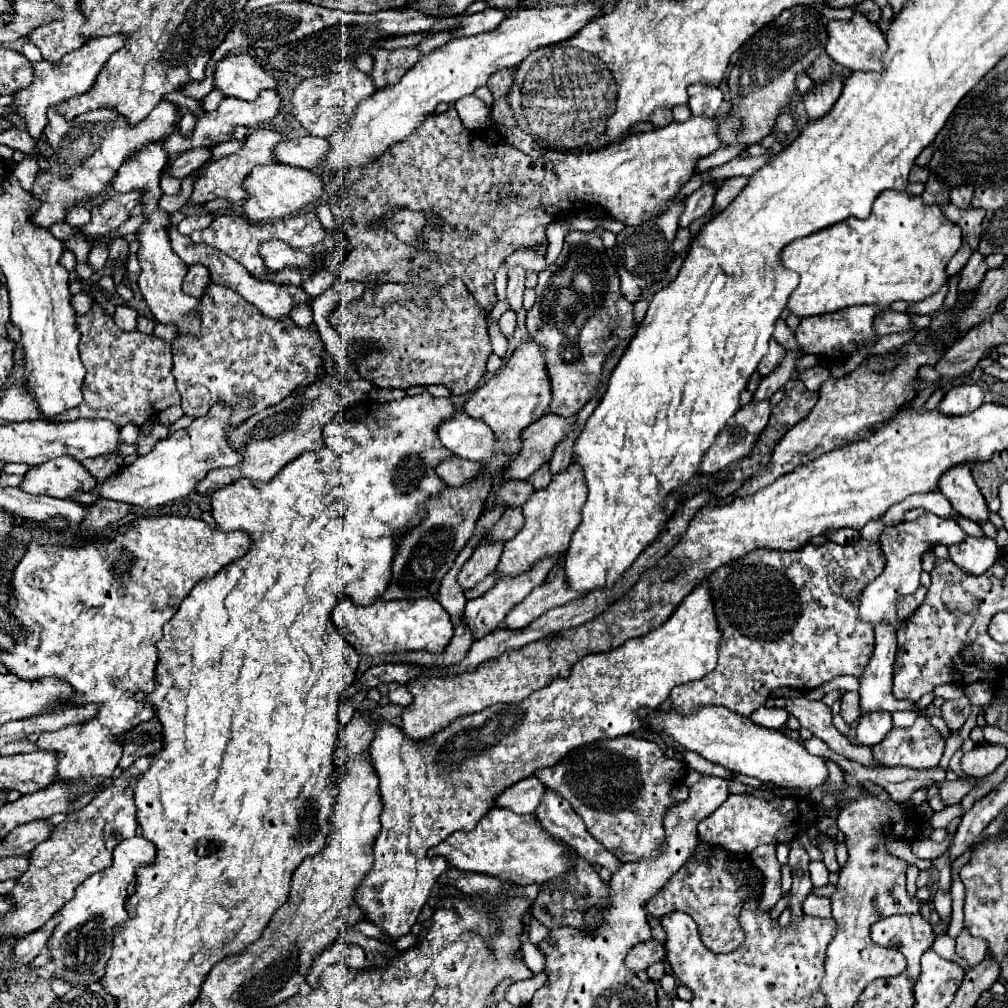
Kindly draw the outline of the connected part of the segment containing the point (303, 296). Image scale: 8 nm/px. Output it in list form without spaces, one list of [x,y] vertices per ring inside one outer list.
[[[168,226],[168,236],[170,236],[170,242],[172,242],[172,250],[182,258],[182,262],[186,266],[192,266],[192,264],[202,264],[206,266],[210,272],[212,272],[212,280],[214,284],[220,284],[220,286],[228,286],[232,288],[234,292],[238,292],[244,300],[248,300],[250,304],[254,304],[264,316],[272,316],[272,318],[288,318],[290,312],[300,306],[300,304],[312,304],[312,296],[308,296],[300,286],[280,286],[280,284],[274,284],[274,282],[260,282],[256,280],[252,274],[248,274],[248,270],[232,260],[230,256],[218,252],[216,248],[210,248],[206,244],[194,244],[188,236],[182,236],[174,226]]]

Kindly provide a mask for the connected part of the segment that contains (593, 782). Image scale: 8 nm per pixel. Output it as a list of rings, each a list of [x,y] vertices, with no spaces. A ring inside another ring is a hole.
[[[622,736],[616,740],[602,740],[596,744],[586,744],[584,748],[578,748],[576,752],[570,752],[568,758],[562,760],[562,764],[542,768],[534,776],[538,776],[544,786],[556,794],[560,794],[564,800],[568,800],[574,808],[574,812],[584,820],[586,830],[612,854],[618,856],[620,862],[638,862],[642,858],[652,860],[656,858],[664,848],[664,816],[666,812],[678,804],[678,800],[672,796],[672,790],[684,780],[688,766],[684,760],[666,758],[658,744],[634,738],[634,736]]]

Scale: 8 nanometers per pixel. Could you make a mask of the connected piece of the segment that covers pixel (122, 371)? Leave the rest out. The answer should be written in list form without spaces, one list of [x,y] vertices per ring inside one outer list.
[[[94,304],[92,312],[86,316],[78,316],[76,324],[80,328],[80,358],[82,364],[86,368],[86,378],[84,378],[84,402],[68,412],[64,412],[64,416],[56,416],[56,420],[78,420],[78,418],[106,418],[112,420],[114,424],[128,424],[128,422],[136,422],[136,424],[144,424],[146,420],[154,420],[164,408],[172,406],[172,404],[180,404],[180,392],[176,388],[176,382],[172,380],[172,348],[156,338],[156,336],[148,336],[148,334],[140,334],[138,330],[132,332],[122,332],[116,324],[114,318],[110,314],[104,314],[100,304]]]

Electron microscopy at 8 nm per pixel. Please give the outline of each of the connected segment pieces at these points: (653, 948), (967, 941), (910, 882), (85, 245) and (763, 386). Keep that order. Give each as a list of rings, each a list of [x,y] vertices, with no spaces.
[[[648,940],[648,942],[644,942],[644,944],[634,946],[634,948],[628,952],[624,964],[626,964],[626,968],[628,968],[630,972],[636,974],[636,972],[646,970],[646,968],[648,968],[650,964],[654,964],[654,962],[662,962],[664,956],[666,956],[664,944],[660,944],[660,942],[656,942],[656,940]]]
[[[962,930],[962,934],[956,938],[956,954],[962,956],[972,968],[986,960],[988,950],[984,948],[984,940],[976,940],[974,936],[968,936],[968,930]]]
[[[908,866],[906,870],[906,882],[907,882],[907,892],[910,897],[915,897],[917,886],[916,881],[918,878],[918,868],[916,866]]]
[[[74,236],[72,240],[68,240],[66,244],[68,250],[72,250],[76,254],[76,260],[80,264],[86,264],[88,254],[90,254],[90,242],[86,242],[82,236]]]
[[[788,352],[786,358],[782,360],[782,364],[770,372],[768,376],[762,378],[758,390],[754,392],[754,400],[760,402],[760,400],[768,400],[776,390],[784,388],[786,382],[790,380],[790,374],[794,372],[794,366],[796,366],[796,356],[802,356],[802,352]]]

